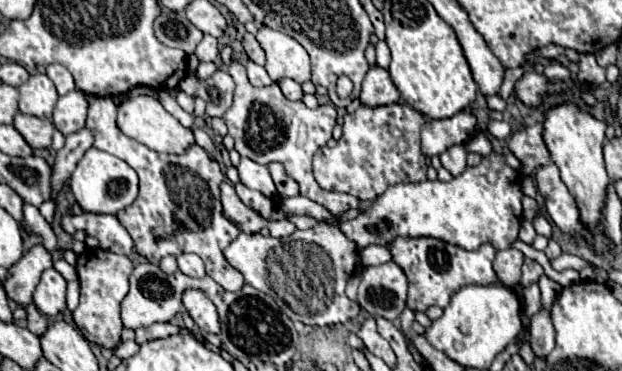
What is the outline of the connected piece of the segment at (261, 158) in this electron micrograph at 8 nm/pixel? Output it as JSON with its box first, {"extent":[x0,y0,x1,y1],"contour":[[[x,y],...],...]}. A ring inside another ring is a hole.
{"extent":[222,60,360,216],"contour":[[[232,60],[228,66],[228,74],[234,78],[236,90],[234,90],[234,102],[230,110],[222,116],[224,124],[228,126],[228,134],[236,142],[236,150],[240,156],[246,156],[258,164],[268,162],[280,162],[284,164],[286,172],[298,182],[300,194],[326,206],[332,214],[340,216],[348,208],[358,208],[360,200],[350,194],[338,194],[322,190],[312,176],[312,156],[318,146],[324,146],[332,138],[332,128],[336,126],[336,108],[332,104],[308,108],[304,102],[288,100],[278,84],[270,84],[266,88],[254,88],[248,82],[246,68]]]}

